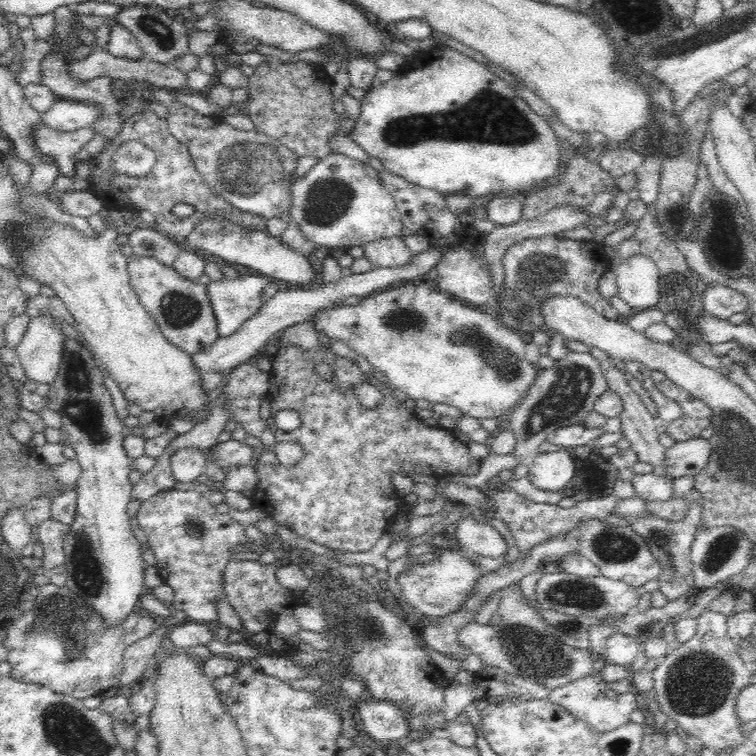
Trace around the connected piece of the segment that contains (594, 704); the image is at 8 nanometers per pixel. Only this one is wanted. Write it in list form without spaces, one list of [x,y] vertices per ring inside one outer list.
[[[596,670],[589,676],[569,682],[564,686],[553,688],[549,699],[552,703],[564,707],[564,710],[574,718],[586,722],[590,727],[602,733],[629,724],[630,714],[635,708],[642,708],[641,700],[634,691],[617,693],[611,682],[606,682],[601,678],[601,670]]]

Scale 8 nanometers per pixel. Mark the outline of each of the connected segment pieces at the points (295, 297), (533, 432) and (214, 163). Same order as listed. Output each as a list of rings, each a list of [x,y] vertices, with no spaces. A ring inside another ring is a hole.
[[[429,247],[414,257],[404,266],[398,268],[376,268],[373,267],[367,273],[350,274],[341,277],[335,283],[322,284],[315,290],[302,289],[285,289],[276,293],[272,298],[264,303],[264,306],[257,310],[257,313],[249,318],[240,328],[230,336],[218,337],[207,349],[201,350],[191,355],[193,365],[201,372],[224,372],[230,368],[236,368],[242,363],[246,363],[249,358],[257,358],[263,349],[273,342],[285,328],[300,324],[301,322],[310,321],[311,318],[319,311],[329,308],[342,306],[340,300],[353,297],[369,297],[374,293],[389,290],[392,286],[396,286],[404,280],[412,280],[416,276],[427,274],[432,268],[438,264],[442,258],[443,251],[441,248]]]
[[[569,351],[564,358],[555,361],[554,366],[540,369],[535,383],[510,414],[509,430],[516,438],[513,456],[518,463],[530,467],[541,454],[540,445],[558,428],[572,424],[584,426],[584,418],[594,411],[596,399],[608,390],[601,366],[590,352]]]
[[[166,89],[154,90],[151,99],[166,106],[169,131],[188,147],[193,165],[208,186],[241,212],[258,214],[266,220],[281,216],[291,202],[291,177],[299,158],[295,152],[256,130],[238,130],[216,117],[201,115],[172,98]]]

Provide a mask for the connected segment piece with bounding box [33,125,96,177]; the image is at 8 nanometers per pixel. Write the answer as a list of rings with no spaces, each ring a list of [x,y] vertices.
[[[46,125],[35,130],[35,147],[41,154],[52,156],[59,166],[61,174],[74,177],[77,164],[76,152],[82,150],[96,132],[92,127],[81,128],[72,132],[60,132]]]

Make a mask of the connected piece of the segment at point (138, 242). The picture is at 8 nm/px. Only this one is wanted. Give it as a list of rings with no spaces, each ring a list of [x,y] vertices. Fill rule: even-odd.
[[[142,225],[130,234],[128,240],[134,255],[155,258],[166,266],[172,266],[180,251],[185,249],[179,243],[162,237],[151,225]]]

